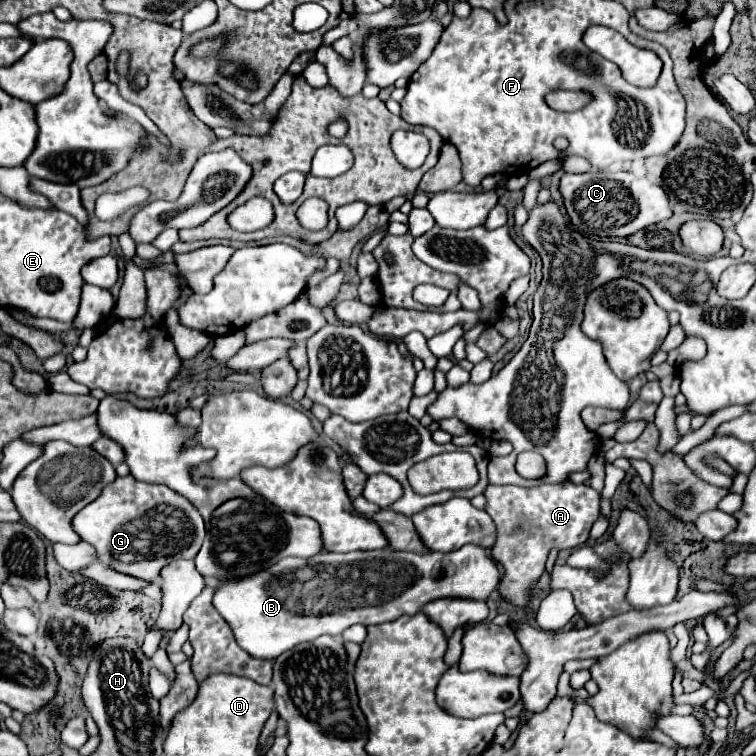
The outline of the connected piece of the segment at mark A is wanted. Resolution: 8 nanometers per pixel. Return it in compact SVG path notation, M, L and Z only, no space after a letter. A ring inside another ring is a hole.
M561 482L541 484L535 488L521 486L487 486L485 512L497 526L497 540L491 546L491 558L503 566L505 574L497 586L501 598L517 608L531 602L549 552L581 546L589 538L593 522L599 518L599 494L585 484Z

